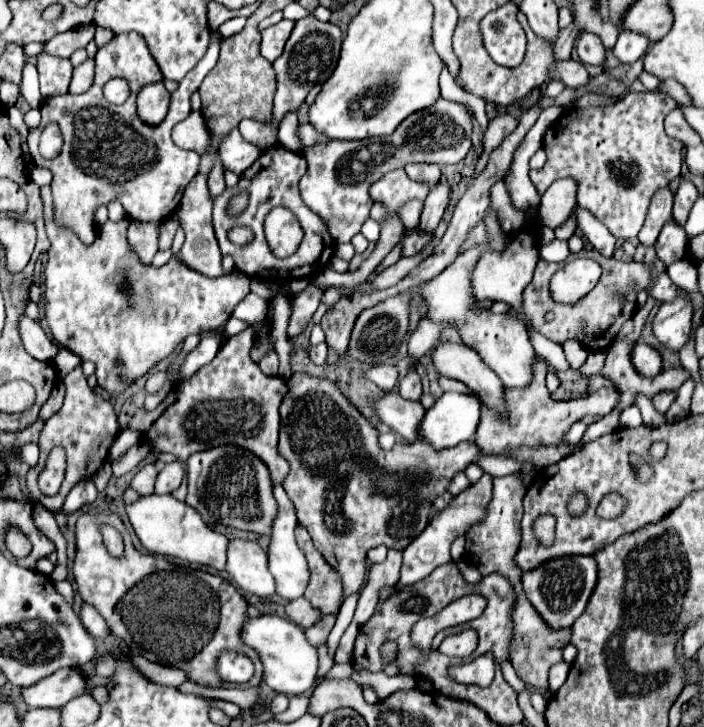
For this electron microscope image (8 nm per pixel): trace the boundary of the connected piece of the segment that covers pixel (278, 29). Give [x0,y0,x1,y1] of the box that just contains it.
[261,20,293,62]

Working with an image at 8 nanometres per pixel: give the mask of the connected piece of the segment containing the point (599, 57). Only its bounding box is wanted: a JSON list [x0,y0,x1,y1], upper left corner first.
[577,32,605,66]

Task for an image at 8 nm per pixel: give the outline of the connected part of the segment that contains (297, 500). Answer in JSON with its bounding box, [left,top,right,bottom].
[279,372,481,598]

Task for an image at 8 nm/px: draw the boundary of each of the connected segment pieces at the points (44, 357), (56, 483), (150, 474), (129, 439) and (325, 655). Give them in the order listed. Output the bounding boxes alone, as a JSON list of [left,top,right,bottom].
[[21,316,57,362],[39,448,65,494],[131,464,157,496],[111,428,143,460],[317,644,335,678]]

